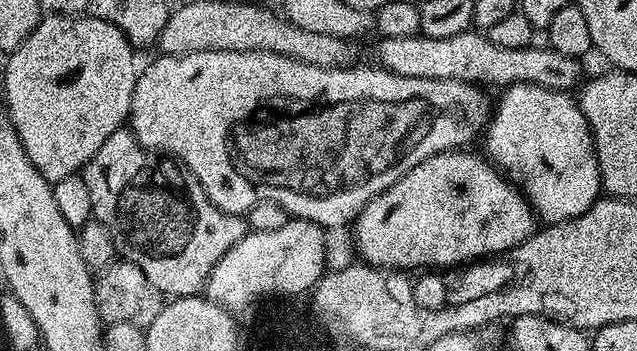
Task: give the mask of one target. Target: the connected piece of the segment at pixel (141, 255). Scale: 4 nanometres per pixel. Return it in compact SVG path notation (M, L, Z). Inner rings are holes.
M121 129L110 133L102 144L102 149L90 157L83 167L86 190L90 192L90 205L95 219L102 221L114 237L116 254L121 260L138 265L146 273L146 281L154 285L164 297L194 295L205 290L214 265L246 233L246 223L239 215L231 215L208 200L208 194L202 189L198 177L183 163L171 158L161 157L137 141L130 129Z

